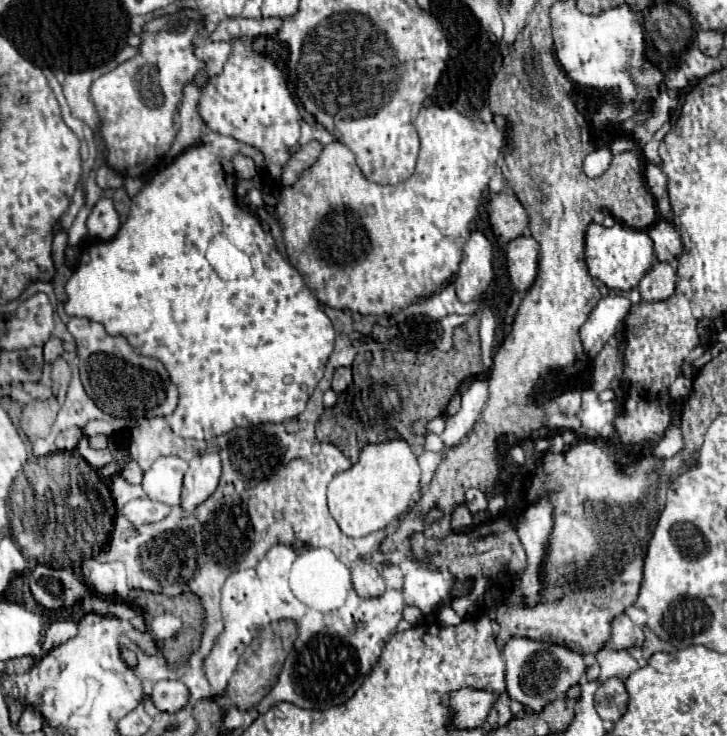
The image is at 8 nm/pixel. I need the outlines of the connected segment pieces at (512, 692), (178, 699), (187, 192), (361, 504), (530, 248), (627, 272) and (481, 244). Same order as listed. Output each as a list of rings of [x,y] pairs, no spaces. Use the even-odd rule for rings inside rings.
[[[513,637],[503,647],[505,657],[505,681],[507,681],[507,693],[511,699],[519,701],[527,709],[539,713],[545,705],[553,703],[559,695],[567,693],[569,687],[577,685],[579,679],[585,675],[585,663],[583,655],[551,643],[539,643],[533,639],[521,639]]]
[[[179,679],[159,681],[153,687],[151,699],[153,699],[153,703],[155,703],[157,709],[161,709],[165,713],[177,713],[179,709],[183,709],[187,705],[187,701],[189,701],[189,689]]]
[[[203,125],[203,133],[201,133],[201,141],[199,143],[195,143],[195,145],[191,145],[189,149],[185,149],[183,153],[181,153],[181,157],[177,157],[167,169],[163,169],[161,173],[157,173],[133,199],[131,199],[131,213],[129,213],[129,217],[127,217],[127,221],[121,225],[121,229],[119,229],[119,233],[115,235],[115,239],[113,241],[109,241],[109,243],[93,243],[89,249],[82,255],[79,267],[73,271],[73,275],[69,277],[69,281],[67,281],[67,303],[65,303],[65,311],[67,311],[67,315],[69,317],[85,317],[85,319],[89,319],[89,321],[97,321],[97,323],[101,323],[103,327],[105,327],[105,331],[109,333],[109,335],[119,335],[119,337],[125,337],[127,341],[129,341],[129,345],[133,345],[133,349],[137,349],[137,353],[141,353],[141,355],[145,355],[145,357],[155,357],[155,359],[159,359],[163,365],[165,365],[165,369],[169,371],[169,375],[171,375],[171,381],[177,385],[177,389],[179,389],[179,405],[177,405],[177,409],[167,417],[167,423],[169,423],[169,427],[173,429],[173,433],[175,435],[179,435],[179,437],[183,437],[183,439],[197,439],[197,441],[203,441],[203,439],[213,439],[213,437],[219,437],[221,433],[229,433],[229,431],[233,431],[235,427],[249,427],[249,425],[259,425],[259,423],[283,423],[283,421],[287,421],[287,419],[295,419],[303,409],[305,409],[305,405],[307,405],[307,399],[311,397],[311,391],[317,387],[317,383],[319,383],[319,379],[323,377],[323,371],[325,371],[325,363],[327,363],[327,359],[329,359],[329,355],[331,355],[331,351],[333,351],[333,341],[335,341],[335,329],[333,329],[333,323],[331,323],[331,319],[325,315],[325,311],[321,309],[321,305],[319,305],[319,301],[313,297],[313,293],[307,289],[307,285],[305,285],[305,281],[303,281],[303,277],[299,275],[299,271],[285,259],[285,257],[281,257],[281,253],[277,251],[277,247],[275,247],[275,241],[273,241],[273,237],[271,237],[271,233],[265,233],[263,229],[261,229],[261,225],[259,225],[259,221],[251,215],[251,213],[245,209],[240,207],[235,202],[235,169],[233,169],[233,155],[237,155],[237,153],[241,153],[241,155],[245,155],[245,157],[251,157],[253,161],[257,161],[259,163],[259,167],[263,167],[265,165],[265,157],[263,157],[263,153],[257,149],[257,147],[251,147],[251,145],[245,145],[245,143],[241,143],[241,141],[237,141],[237,139],[233,139],[233,137],[225,137],[225,135],[219,135],[219,133],[215,133],[215,131],[211,131],[207,125]],[[229,227],[245,227],[245,251],[243,253],[247,253],[249,255],[249,259],[251,259],[251,265],[253,265],[253,273],[249,275],[249,277],[241,277],[241,279],[233,279],[233,281],[223,281],[217,273],[215,273],[215,269],[209,265],[209,261],[207,261],[207,257],[205,257],[205,251],[207,251],[207,247],[209,247],[209,243],[213,241],[213,237],[215,235],[219,235],[219,233],[223,233],[223,235],[227,235],[229,237],[229,241],[231,241],[231,235],[227,233],[229,231]]]
[[[403,439],[367,445],[361,451],[359,461],[333,477],[329,483],[329,511],[339,523],[341,531],[349,537],[365,537],[377,529],[385,529],[397,519],[419,491],[421,469],[415,453]]]
[[[517,237],[507,245],[507,269],[513,287],[519,293],[531,289],[537,277],[539,243],[533,237]]]
[[[589,223],[585,233],[585,263],[589,267],[591,277],[603,281],[609,289],[631,291],[639,285],[641,277],[655,263],[653,241],[645,231],[631,229],[623,223],[615,223],[613,227],[603,227],[597,223]]]
[[[473,231],[463,247],[463,259],[459,265],[459,273],[455,275],[455,291],[459,301],[475,301],[481,293],[487,291],[493,279],[491,259],[491,243],[483,233]]]

